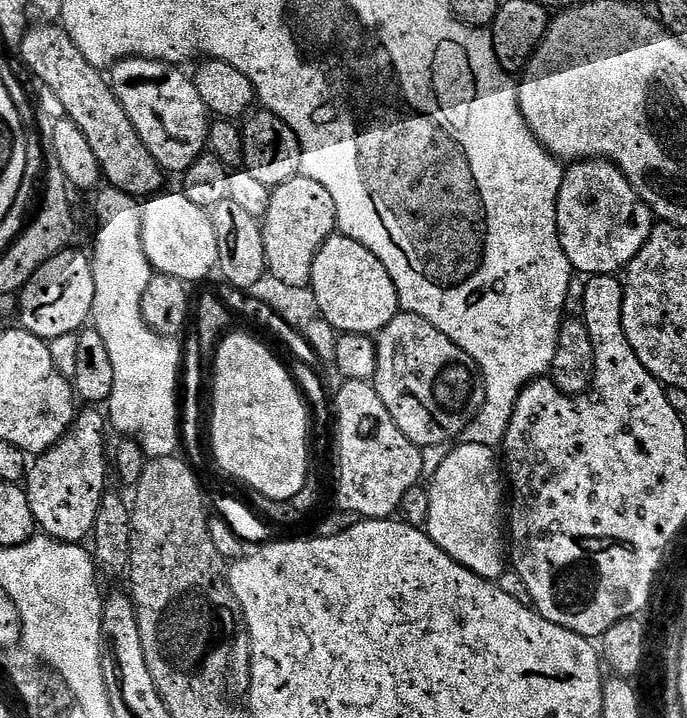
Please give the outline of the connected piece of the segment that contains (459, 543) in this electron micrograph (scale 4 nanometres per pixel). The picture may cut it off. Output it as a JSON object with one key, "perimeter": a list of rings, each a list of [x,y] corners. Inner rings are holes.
{"perimeter":[[[460,444],[449,451],[448,456],[438,466],[438,470],[427,481],[428,484],[428,537],[448,556],[453,556],[464,568],[478,574],[483,580],[494,580],[494,548],[496,546],[496,521],[502,517],[500,503],[504,500],[502,464],[498,452],[488,444]]]}

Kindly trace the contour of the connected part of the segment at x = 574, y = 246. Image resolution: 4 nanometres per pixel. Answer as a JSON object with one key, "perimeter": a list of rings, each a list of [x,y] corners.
{"perimeter":[[[589,158],[573,163],[565,171],[556,199],[556,233],[560,236],[560,245],[566,258],[577,273],[584,272],[588,276],[616,274],[640,253],[642,246],[652,235],[654,221],[651,212],[653,209],[645,203],[642,196],[640,201],[636,192],[639,191],[628,181],[627,175],[607,160]]]}

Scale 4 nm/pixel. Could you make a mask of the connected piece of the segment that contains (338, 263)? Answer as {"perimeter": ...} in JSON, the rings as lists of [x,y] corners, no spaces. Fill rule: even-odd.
{"perimeter":[[[334,234],[318,250],[312,263],[310,285],[320,307],[323,323],[337,328],[337,333],[371,337],[378,334],[401,311],[398,290],[382,262],[362,242]]]}

